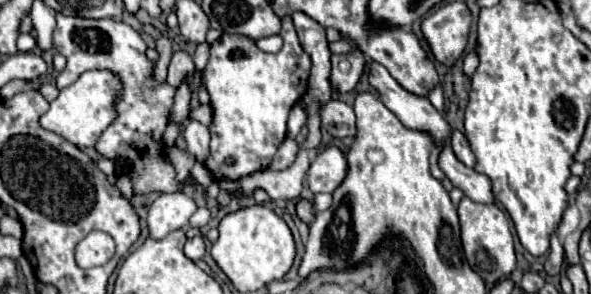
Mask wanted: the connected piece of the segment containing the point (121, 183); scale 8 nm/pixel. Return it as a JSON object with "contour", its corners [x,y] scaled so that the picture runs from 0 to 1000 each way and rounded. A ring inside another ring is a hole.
{"contour":[[[205,592],[205,599],[198,605],[195,639],[198,639],[198,646],[208,660],[208,673],[222,680],[222,667],[225,667],[225,633],[222,633],[222,612],[218,612],[212,592]]]}

